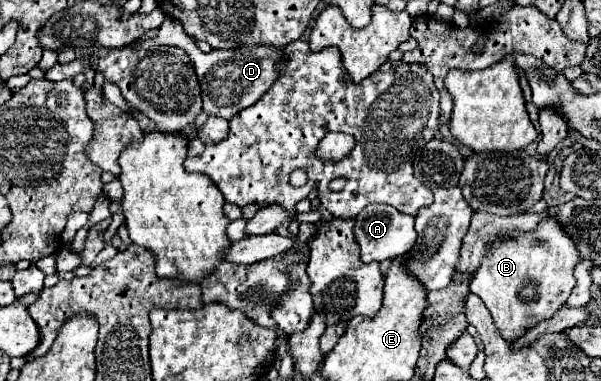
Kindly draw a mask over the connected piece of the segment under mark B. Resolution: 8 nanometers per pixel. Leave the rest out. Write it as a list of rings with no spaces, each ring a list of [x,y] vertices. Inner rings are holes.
[[[552,217],[542,221],[532,233],[514,231],[512,237],[506,243],[494,245],[470,281],[470,291],[486,303],[506,341],[516,341],[542,319],[550,319],[566,303],[576,283],[576,261],[580,261],[572,239]],[[536,239],[542,243],[534,243]],[[528,287],[534,287],[534,295],[526,295]]]

